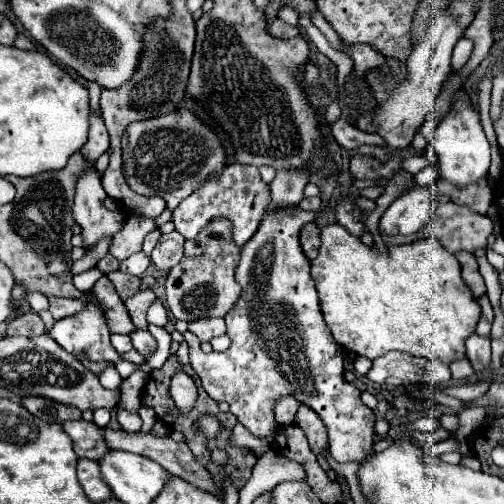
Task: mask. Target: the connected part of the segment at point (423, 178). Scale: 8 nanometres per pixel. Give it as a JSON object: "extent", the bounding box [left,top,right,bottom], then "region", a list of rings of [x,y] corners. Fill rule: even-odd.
{"extent":[416,164,438,184],"region":[[[428,164],[422,172],[416,174],[416,182],[420,182],[420,184],[432,184],[436,180],[436,176],[438,176],[436,166],[434,164]]]}

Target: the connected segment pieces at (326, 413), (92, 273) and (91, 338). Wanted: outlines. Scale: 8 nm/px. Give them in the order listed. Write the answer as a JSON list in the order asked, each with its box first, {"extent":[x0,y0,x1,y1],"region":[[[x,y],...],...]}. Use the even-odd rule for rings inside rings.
[{"extent":[184,206,376,462],"region":[[[284,206],[284,208],[278,208],[278,210],[274,210],[274,212],[270,212],[270,214],[266,214],[266,216],[262,218],[262,222],[260,222],[256,234],[248,240],[248,244],[242,246],[242,260],[240,260],[240,264],[238,264],[238,268],[236,268],[236,280],[238,280],[238,284],[242,286],[242,294],[240,294],[238,302],[232,306],[232,310],[224,316],[226,326],[228,326],[228,336],[230,336],[230,340],[232,340],[232,344],[230,344],[230,348],[228,348],[226,352],[210,352],[210,354],[206,354],[206,356],[204,356],[204,352],[196,352],[196,346],[200,346],[200,340],[198,340],[192,332],[186,332],[186,334],[184,334],[184,340],[186,340],[188,346],[190,346],[190,364],[192,364],[192,368],[196,370],[196,374],[200,376],[200,380],[202,380],[202,388],[208,392],[208,396],[210,396],[212,400],[216,400],[216,402],[228,402],[228,404],[230,404],[230,412],[238,418],[238,422],[242,422],[242,424],[248,428],[248,432],[250,432],[252,436],[262,438],[262,436],[268,436],[270,432],[273,432],[277,425],[274,416],[274,404],[276,404],[276,400],[278,400],[280,396],[294,396],[298,402],[310,406],[310,408],[322,418],[322,422],[326,424],[326,428],[328,428],[330,454],[332,454],[332,458],[334,458],[336,462],[364,462],[364,460],[372,454],[372,440],[374,440],[374,422],[376,422],[376,416],[374,416],[374,412],[372,412],[368,406],[362,404],[362,400],[360,400],[360,390],[344,378],[344,358],[342,358],[342,354],[338,354],[338,348],[340,348],[340,346],[336,346],[336,342],[334,342],[334,338],[332,338],[332,334],[330,334],[330,330],[328,330],[328,326],[326,326],[324,320],[322,320],[322,312],[320,312],[320,306],[318,306],[318,292],[316,292],[314,282],[312,282],[312,278],[310,278],[310,260],[308,260],[308,258],[304,256],[304,252],[300,250],[300,228],[302,228],[304,224],[308,224],[308,222],[312,222],[314,218],[316,218],[314,212],[300,210],[298,206]]]},{"extent":[72,268,102,292],"region":[[[98,268],[86,270],[86,272],[78,274],[78,276],[74,276],[74,278],[72,278],[72,284],[82,292],[82,290],[88,290],[90,286],[94,286],[94,282],[96,282],[100,276],[102,276],[102,272],[100,272]]]},{"extent":[50,290,140,379],"region":[[[88,290],[88,292],[84,292],[84,294],[86,294],[84,308],[82,308],[78,314],[74,314],[74,316],[68,316],[68,318],[58,320],[58,322],[54,324],[50,336],[52,336],[64,350],[68,350],[70,354],[86,356],[86,358],[92,360],[92,362],[104,362],[104,360],[112,362],[120,376],[122,376],[123,379],[128,378],[133,372],[140,370],[140,366],[137,367],[116,354],[116,350],[114,350],[112,344],[110,344],[110,330],[108,330],[108,324],[106,324],[106,318],[104,318],[104,314],[102,314],[100,304],[94,300],[92,290]]]}]

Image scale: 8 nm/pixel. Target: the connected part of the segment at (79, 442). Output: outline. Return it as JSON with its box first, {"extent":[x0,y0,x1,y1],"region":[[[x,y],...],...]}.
{"extent":[64,420,110,460],"region":[[[86,420],[64,422],[64,432],[72,438],[74,452],[80,458],[100,460],[104,458],[104,454],[110,452],[110,448],[104,442],[104,430],[94,422],[86,422]]]}

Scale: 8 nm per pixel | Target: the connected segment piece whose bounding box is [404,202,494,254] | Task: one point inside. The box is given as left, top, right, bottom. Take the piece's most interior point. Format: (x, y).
(458, 228)

